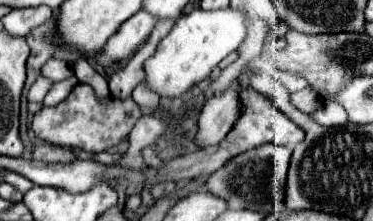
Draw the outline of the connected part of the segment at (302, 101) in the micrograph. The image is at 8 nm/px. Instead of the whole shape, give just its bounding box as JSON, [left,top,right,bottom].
[291,89,325,113]

